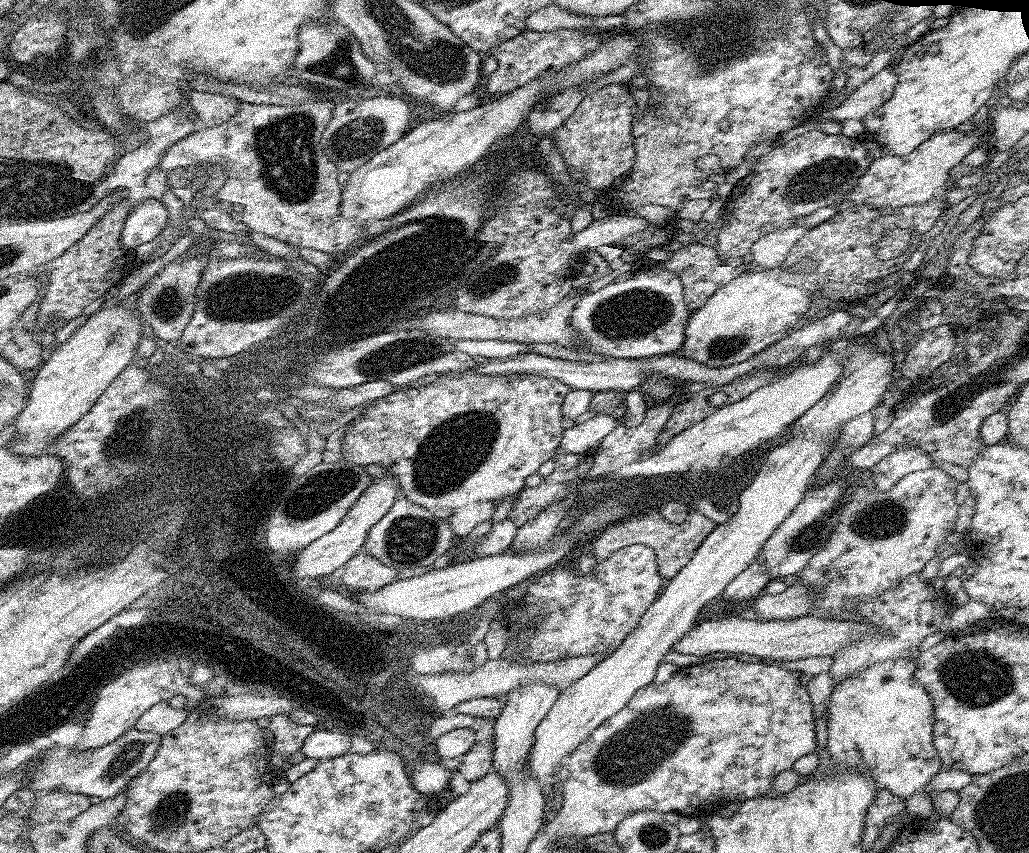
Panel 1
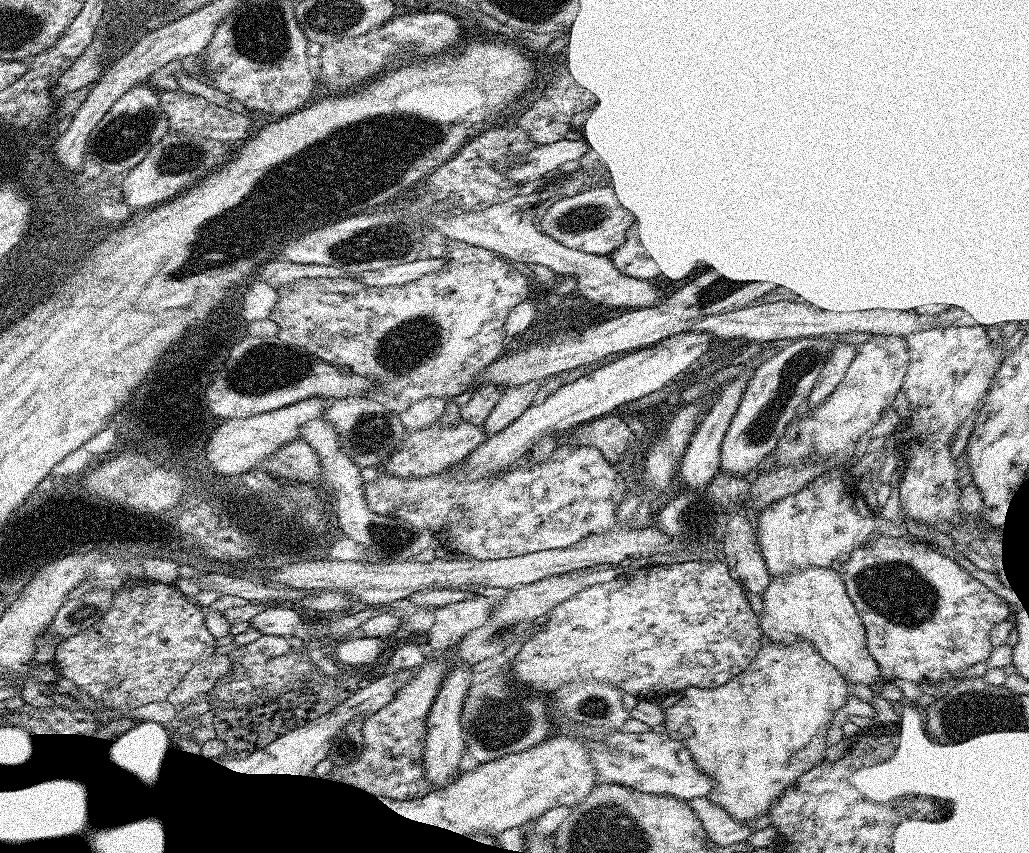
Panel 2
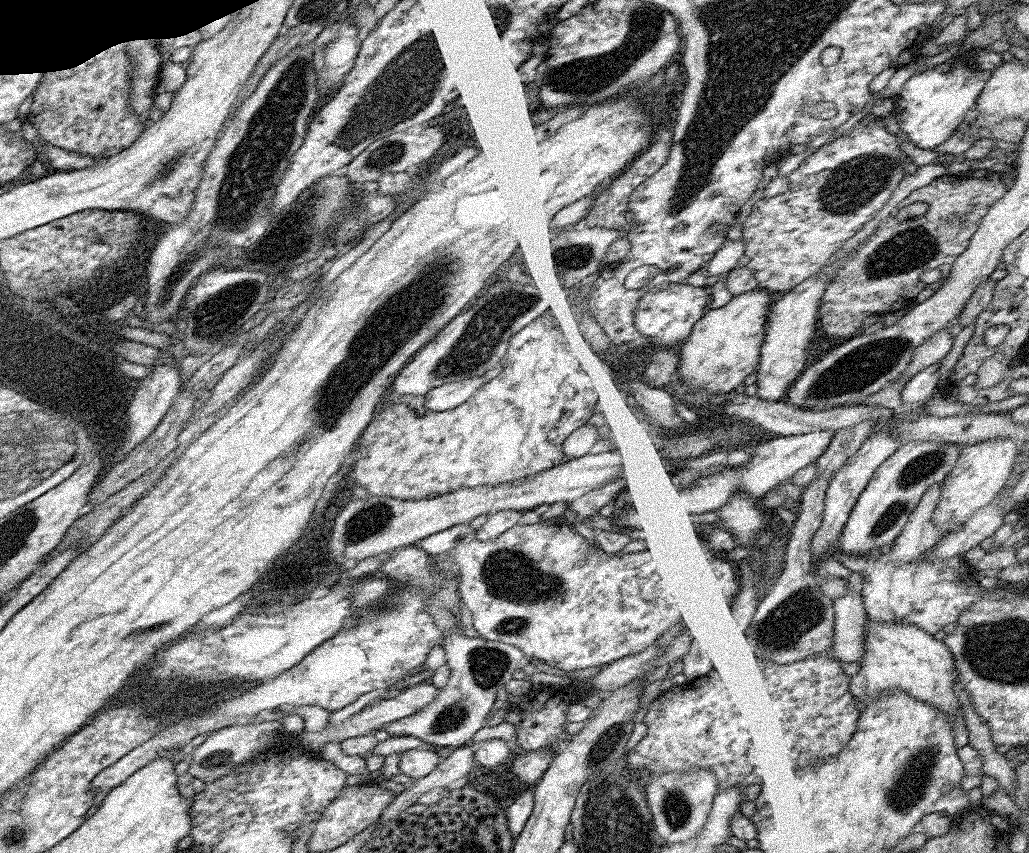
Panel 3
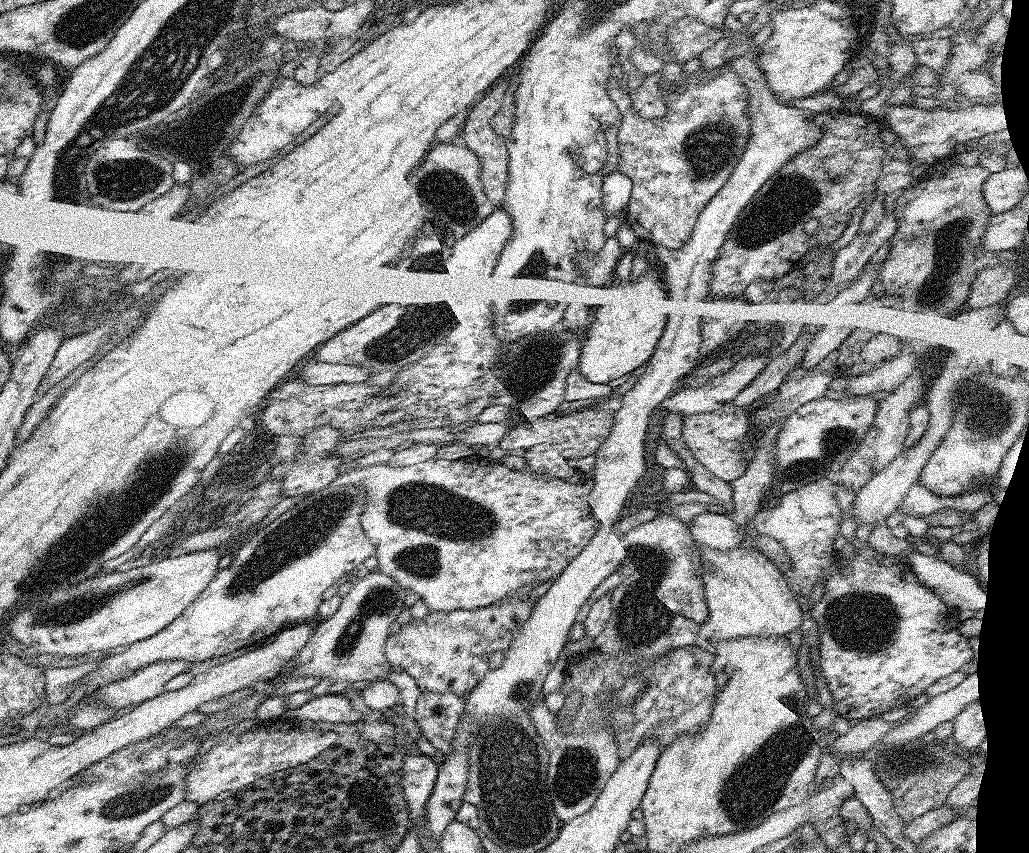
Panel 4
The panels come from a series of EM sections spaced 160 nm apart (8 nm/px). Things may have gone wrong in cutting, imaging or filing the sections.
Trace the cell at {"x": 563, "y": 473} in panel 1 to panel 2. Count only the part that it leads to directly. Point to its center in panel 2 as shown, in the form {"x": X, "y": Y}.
{"x": 477, "y": 411}

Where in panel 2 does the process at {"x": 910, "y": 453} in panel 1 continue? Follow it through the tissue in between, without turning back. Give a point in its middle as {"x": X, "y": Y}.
{"x": 833, "y": 372}

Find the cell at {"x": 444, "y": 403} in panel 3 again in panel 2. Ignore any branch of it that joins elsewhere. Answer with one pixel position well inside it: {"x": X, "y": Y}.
{"x": 398, "y": 276}

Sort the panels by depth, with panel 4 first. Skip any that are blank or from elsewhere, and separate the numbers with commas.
4, 3, 2, 1

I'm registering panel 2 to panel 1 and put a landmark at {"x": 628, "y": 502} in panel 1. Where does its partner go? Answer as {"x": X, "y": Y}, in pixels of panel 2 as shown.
{"x": 578, "y": 404}

